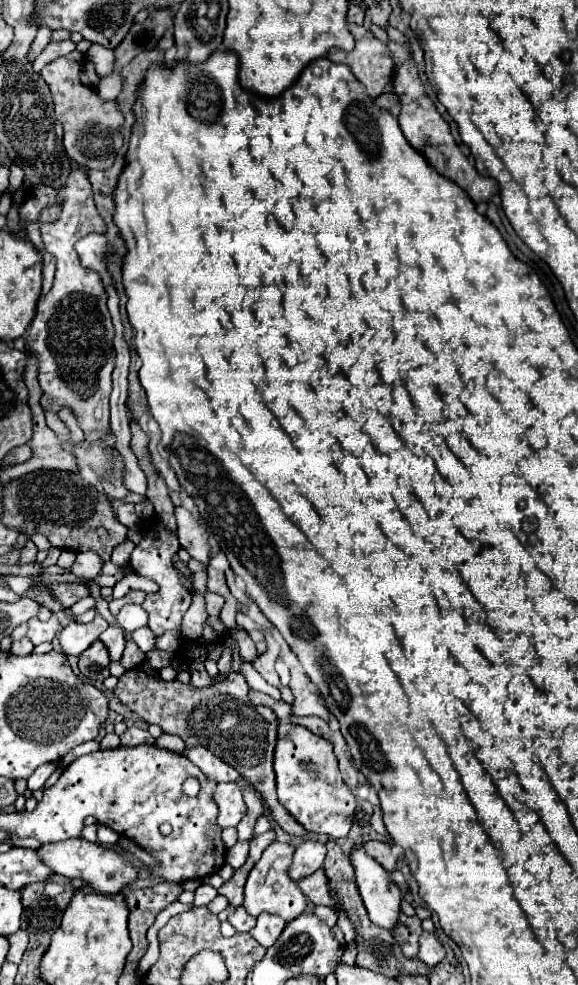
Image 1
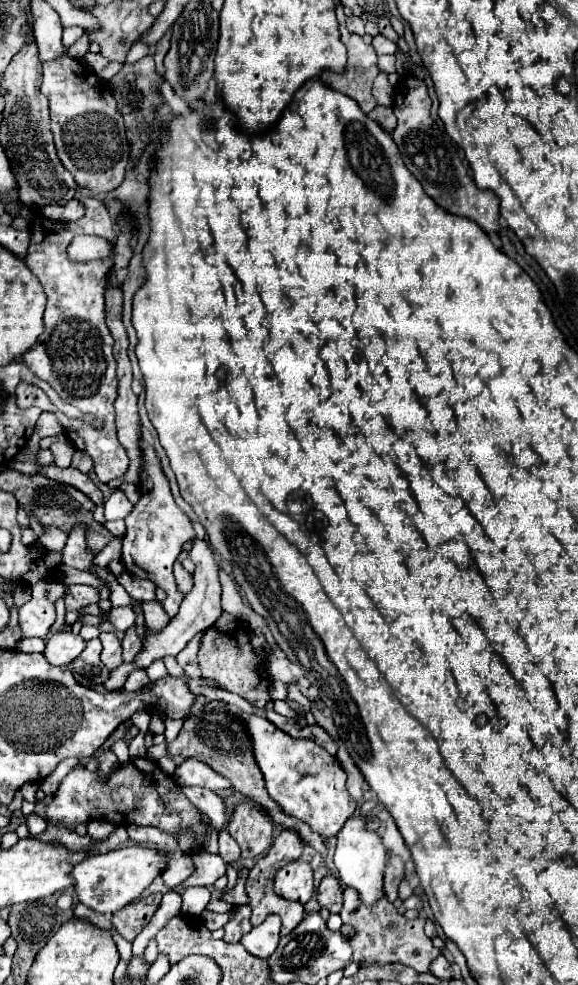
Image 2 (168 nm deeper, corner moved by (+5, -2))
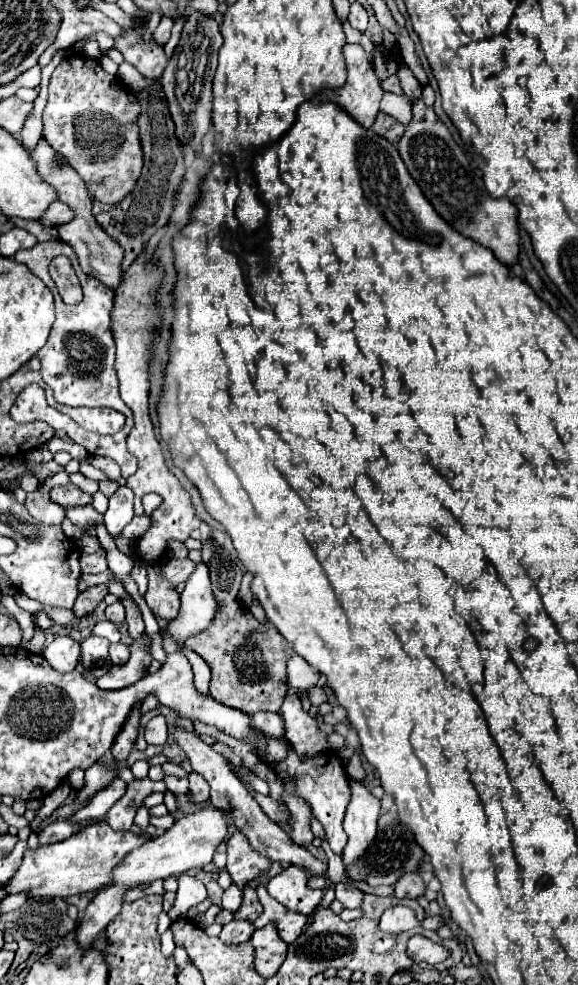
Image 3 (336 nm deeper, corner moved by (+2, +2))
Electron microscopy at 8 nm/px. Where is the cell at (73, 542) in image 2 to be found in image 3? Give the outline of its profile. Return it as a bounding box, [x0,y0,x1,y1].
[66,505,104,531]

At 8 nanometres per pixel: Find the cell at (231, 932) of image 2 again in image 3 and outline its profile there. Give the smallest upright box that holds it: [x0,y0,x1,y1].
[220,919,254,943]

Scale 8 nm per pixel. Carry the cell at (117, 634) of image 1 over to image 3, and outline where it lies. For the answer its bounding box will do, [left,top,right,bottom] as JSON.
[110,643,130,663]

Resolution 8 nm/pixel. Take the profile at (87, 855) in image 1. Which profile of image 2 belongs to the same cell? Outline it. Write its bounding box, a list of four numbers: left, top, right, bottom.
[73,845,167,913]

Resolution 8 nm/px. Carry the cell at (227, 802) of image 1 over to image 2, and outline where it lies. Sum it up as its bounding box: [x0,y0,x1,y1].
[181,787,227,831]

